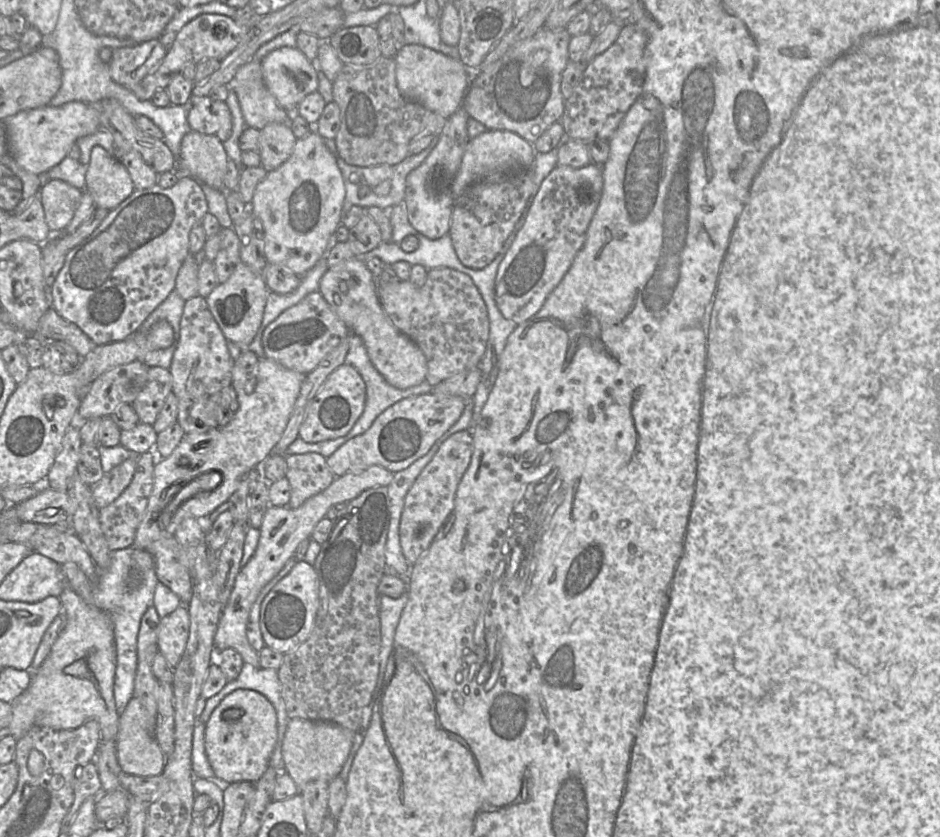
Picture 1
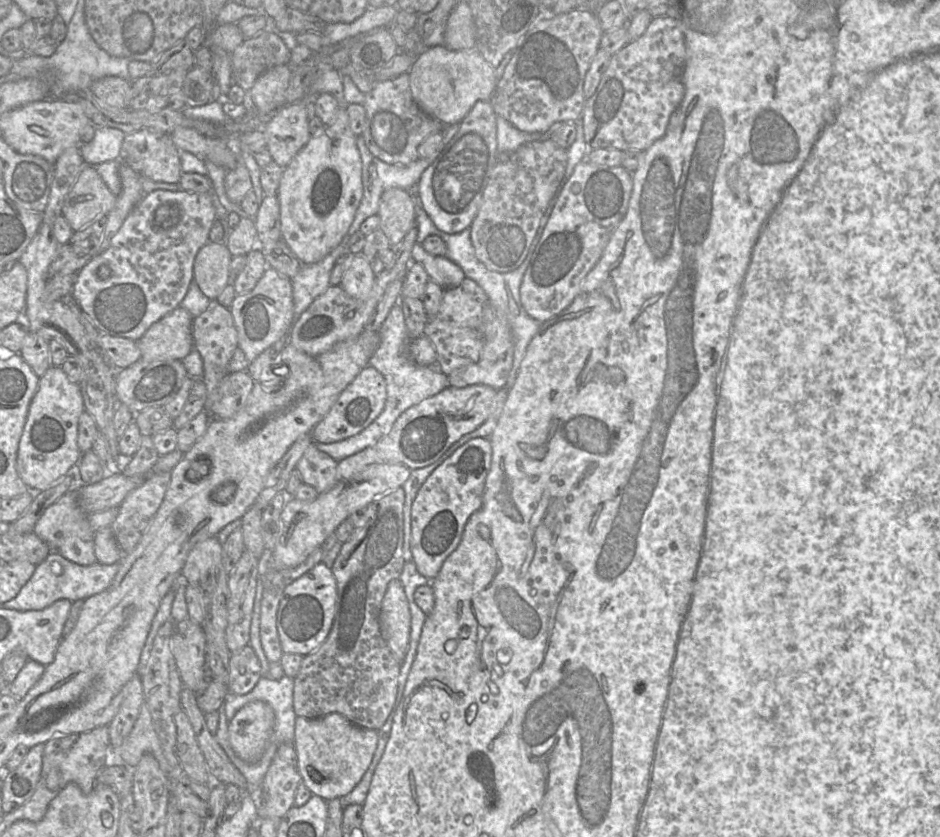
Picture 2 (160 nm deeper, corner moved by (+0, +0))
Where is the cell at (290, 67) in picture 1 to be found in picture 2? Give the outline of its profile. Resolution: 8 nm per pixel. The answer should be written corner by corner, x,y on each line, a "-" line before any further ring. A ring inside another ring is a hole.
326,70
320,72
313,80
308,96
329,93
339,102
339,109
332,123
325,125
319,135
311,137
284,168
275,194
280,206
281,238
303,265
320,261
340,244
348,233
363,196
362,161
357,147
357,137
349,125
342,78
341,72

